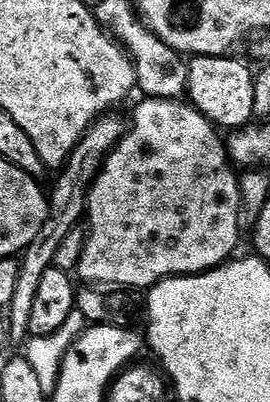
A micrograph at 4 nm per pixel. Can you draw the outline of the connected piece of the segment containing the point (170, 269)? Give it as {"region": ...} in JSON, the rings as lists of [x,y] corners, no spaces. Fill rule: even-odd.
{"region":[[[150,97],[142,100],[142,102],[142,105],[134,111],[133,121],[131,117],[131,124],[126,128],[121,142],[105,158],[105,163],[101,166],[101,171],[97,174],[95,183],[89,192],[87,240],[81,261],[75,270],[76,276],[78,278],[81,276],[80,280],[85,283],[95,285],[115,283],[116,285],[125,285],[134,291],[145,291],[161,281],[166,281],[169,277],[183,277],[190,273],[206,273],[208,269],[215,269],[219,265],[224,265],[238,252],[238,250],[236,251],[237,244],[241,241],[241,229],[243,230],[241,178],[233,162],[229,160],[229,150],[217,126],[210,123],[191,103],[186,103],[181,99],[168,101],[167,99]]]}

